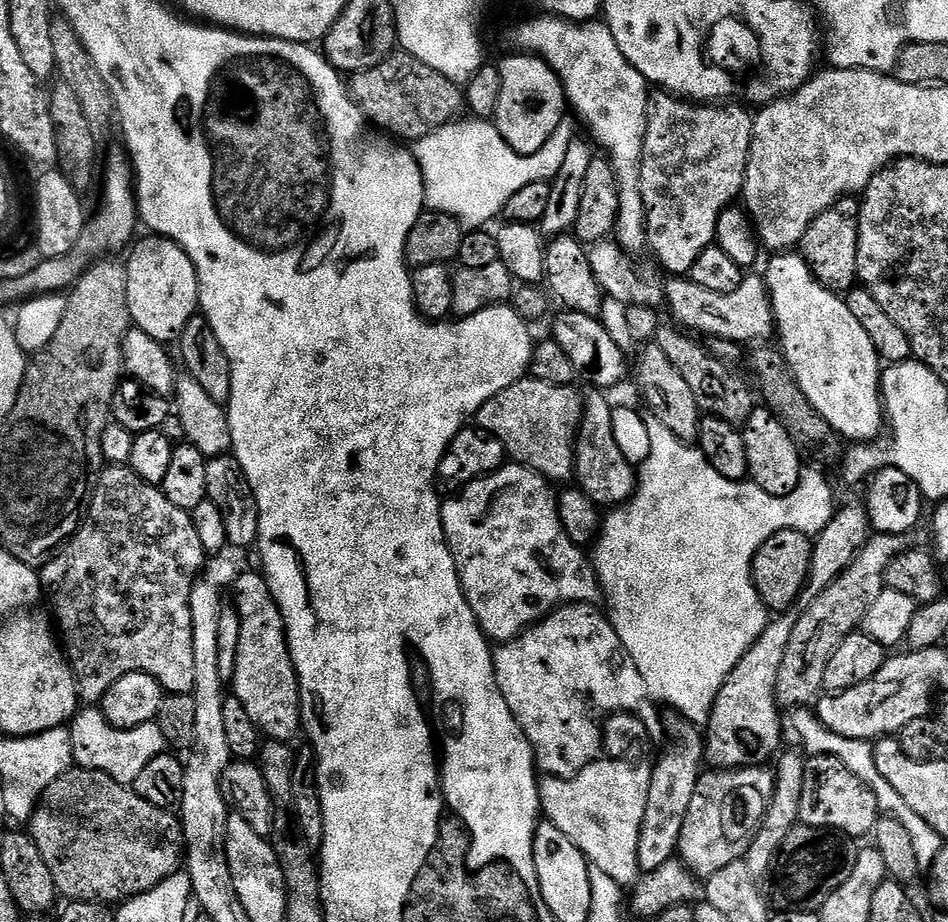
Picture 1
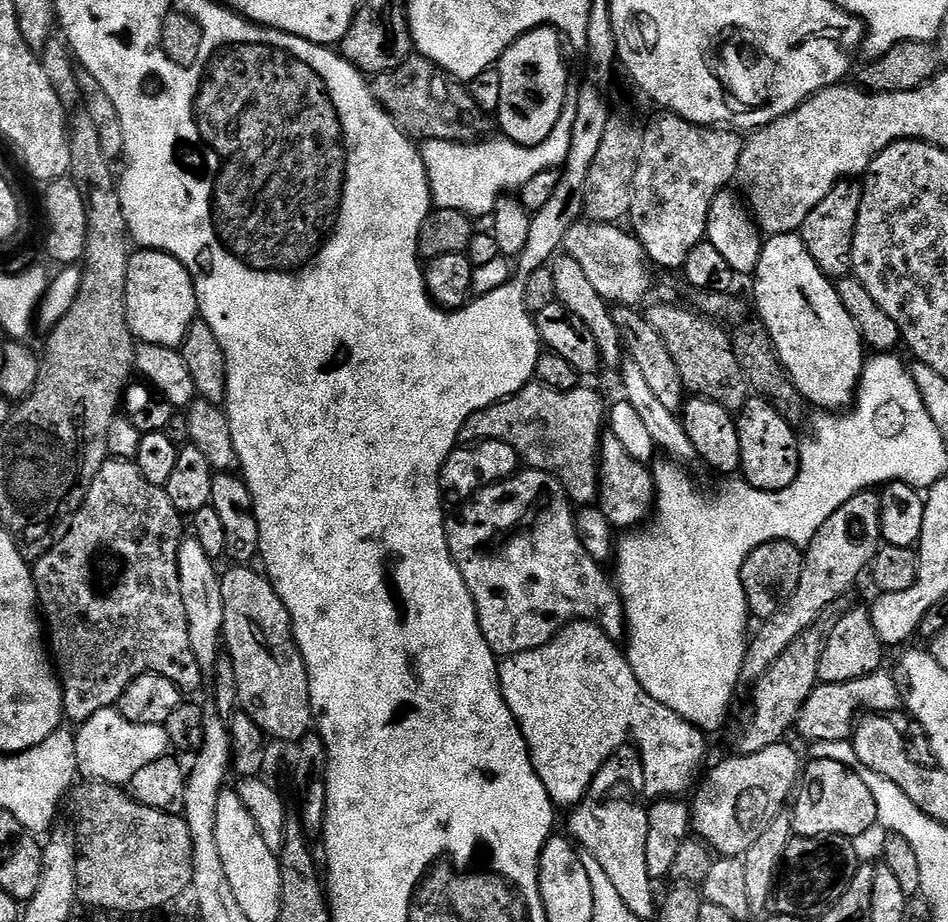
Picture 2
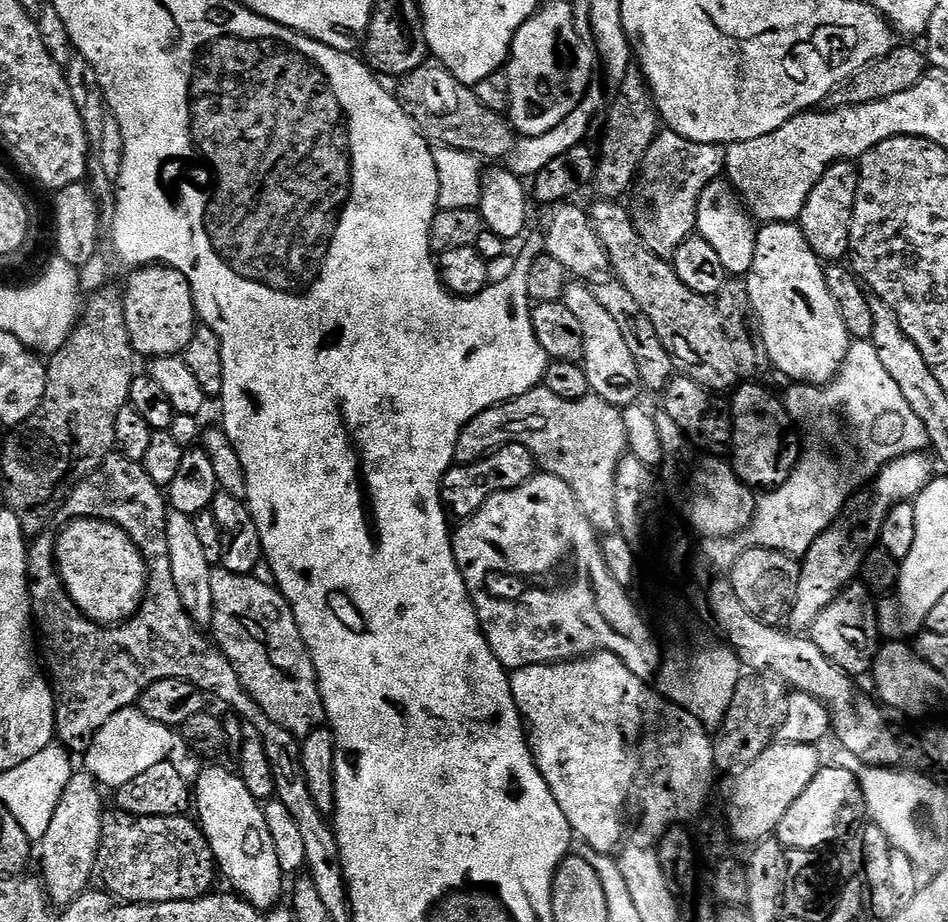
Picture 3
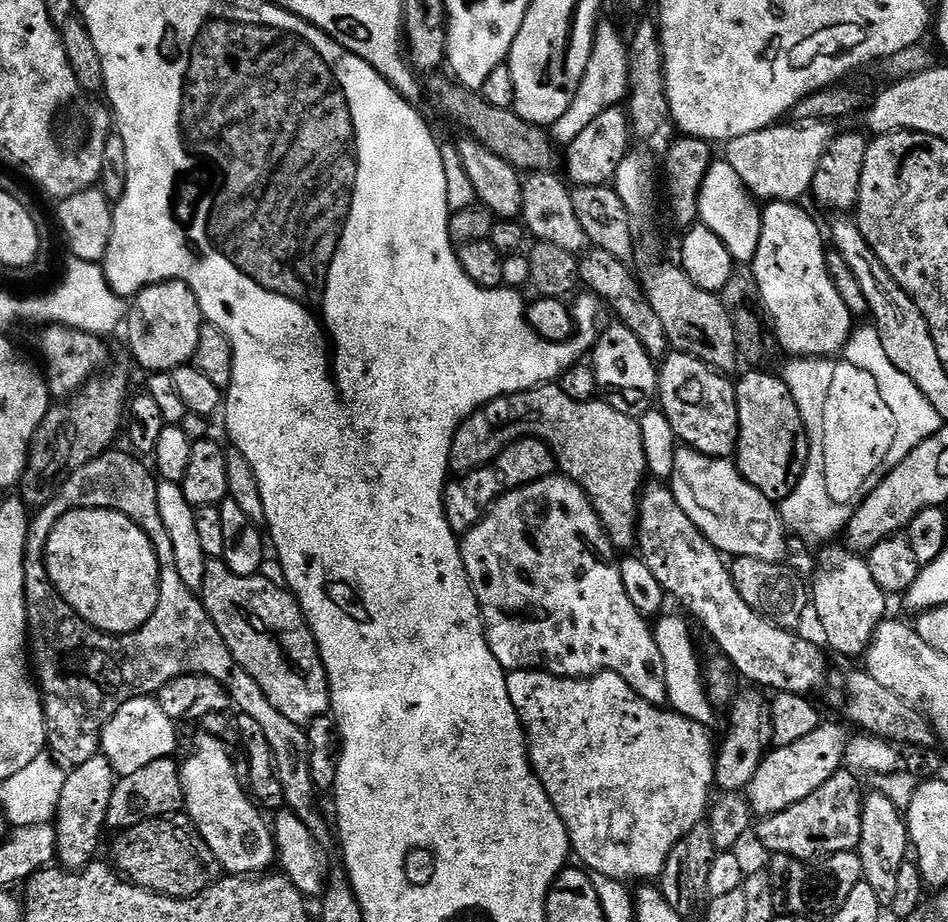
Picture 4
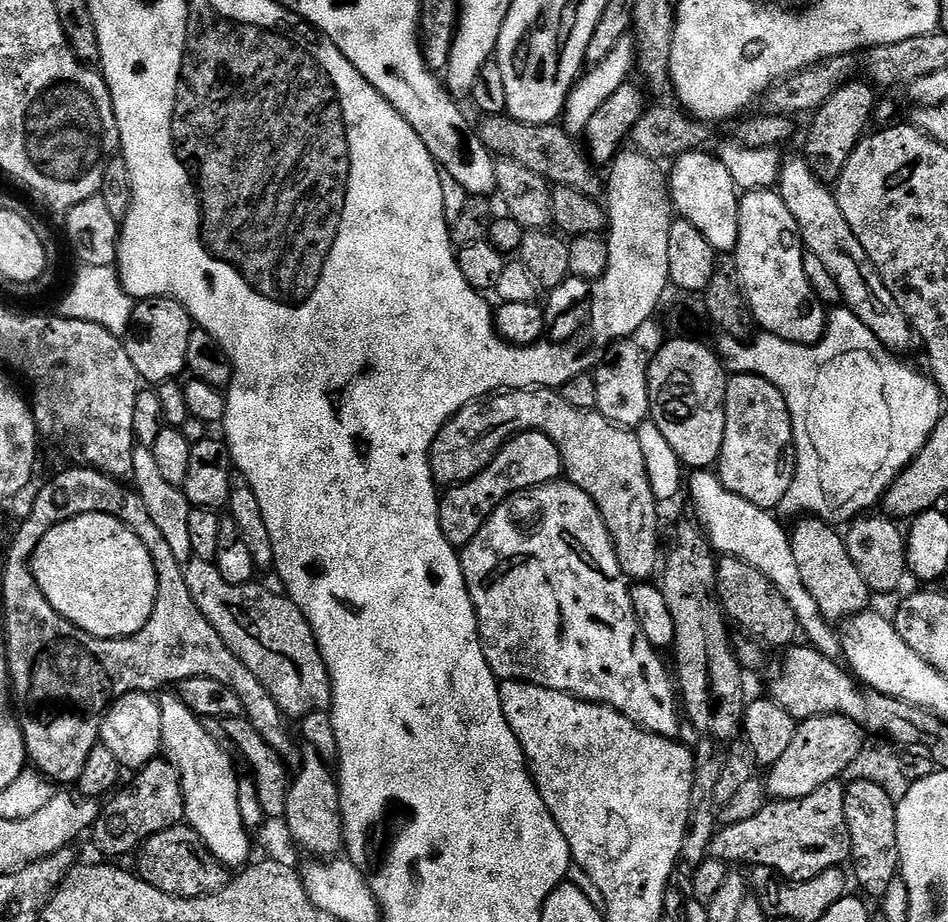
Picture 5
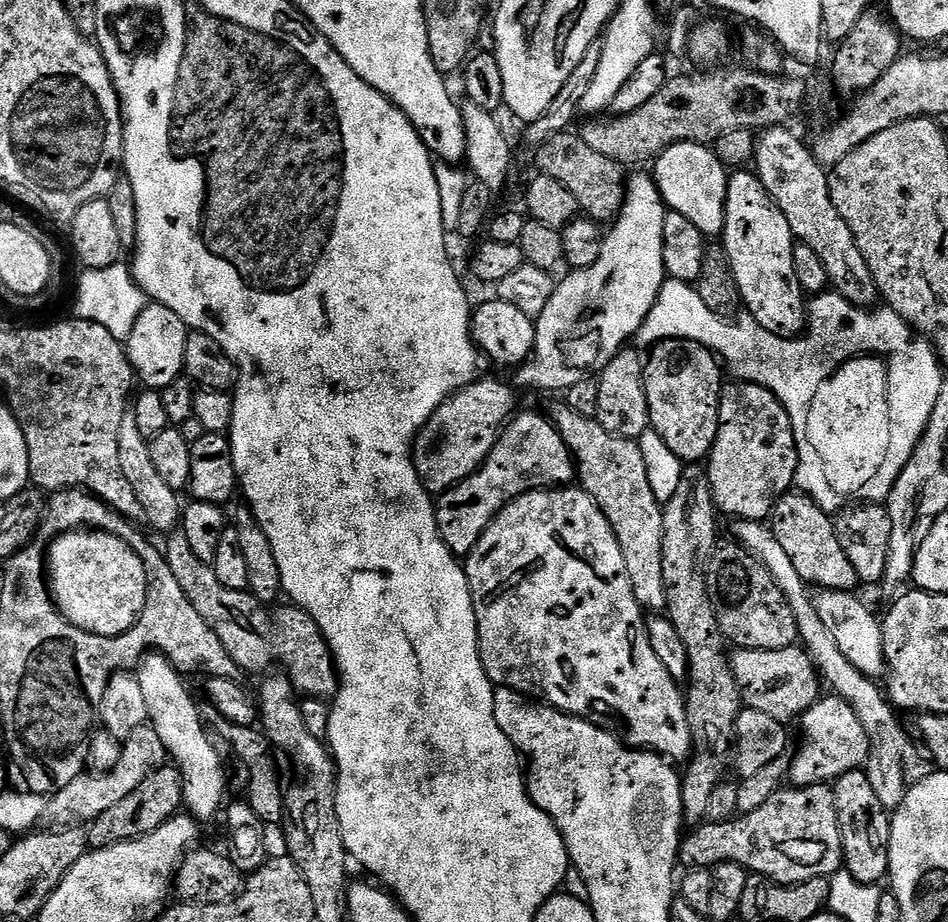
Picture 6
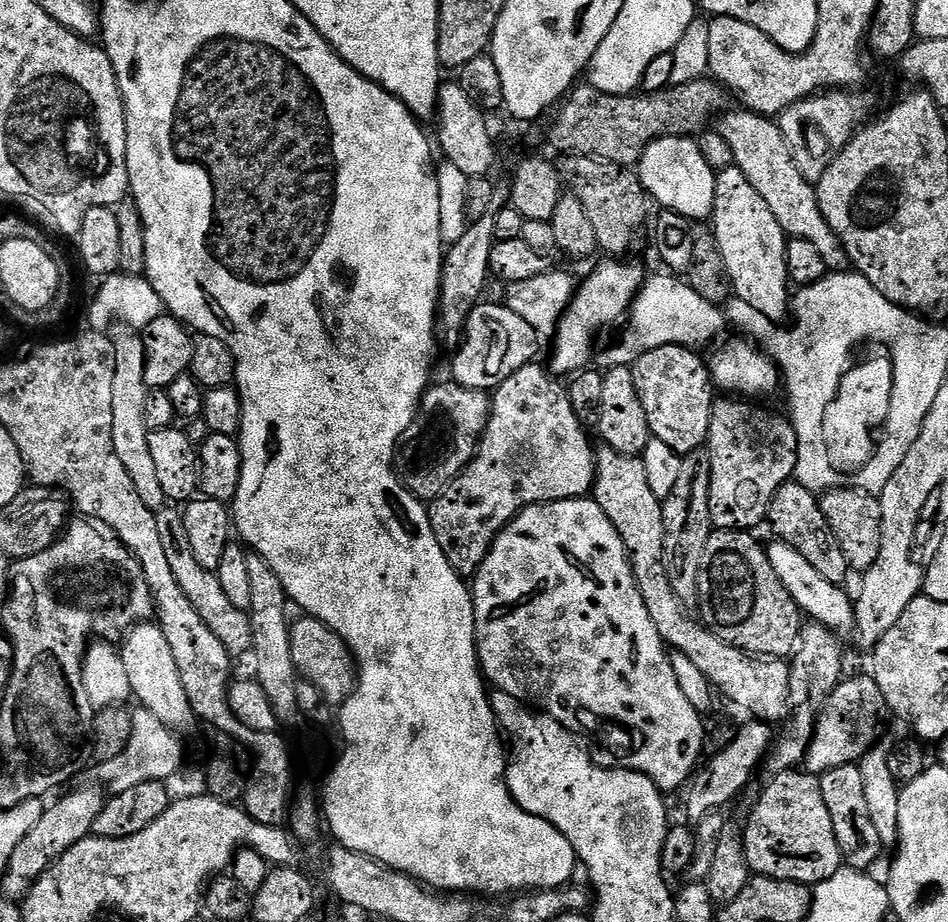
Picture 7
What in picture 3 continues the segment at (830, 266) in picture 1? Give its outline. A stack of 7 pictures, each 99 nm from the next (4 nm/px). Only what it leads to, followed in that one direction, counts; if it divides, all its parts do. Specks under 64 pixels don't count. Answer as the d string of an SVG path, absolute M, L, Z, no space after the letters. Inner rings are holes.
M855 163L831 164L822 174L822 178L818 178L814 190L810 190L806 206L802 206L798 221L800 229L806 242L810 242L810 250L814 250L821 262L840 262L847 257L859 181L860 174Z

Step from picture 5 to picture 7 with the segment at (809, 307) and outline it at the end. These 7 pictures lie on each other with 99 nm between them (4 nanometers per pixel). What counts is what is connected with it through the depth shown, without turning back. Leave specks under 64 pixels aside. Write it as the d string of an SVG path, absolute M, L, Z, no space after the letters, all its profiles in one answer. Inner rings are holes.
M733 166L717 175L716 201L710 224L716 233L716 245L732 282L735 299L750 305L769 322L787 317L790 312L790 281L786 266L789 237L785 236L782 226L778 226L778 218L774 218L770 206L762 202L762 194L754 190L740 168Z

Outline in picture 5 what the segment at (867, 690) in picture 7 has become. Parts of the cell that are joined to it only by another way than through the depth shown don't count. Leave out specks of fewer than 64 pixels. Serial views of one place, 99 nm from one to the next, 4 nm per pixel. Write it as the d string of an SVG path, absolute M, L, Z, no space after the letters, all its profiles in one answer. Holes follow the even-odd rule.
M812 716L799 721L794 742L790 742L786 754L767 769L767 795L778 800L797 800L814 794L814 790L826 786L826 782L840 780L847 767L866 748L864 739L865 733L845 716Z

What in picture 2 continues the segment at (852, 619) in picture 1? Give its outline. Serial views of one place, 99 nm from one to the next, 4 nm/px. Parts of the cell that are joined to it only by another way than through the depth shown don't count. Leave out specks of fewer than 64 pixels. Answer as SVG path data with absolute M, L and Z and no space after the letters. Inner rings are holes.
M819 627L807 628L770 666L770 670L761 680L755 681L752 692L752 720L748 720L732 736L732 744L741 756L758 754L766 746L774 746L785 739L789 731L795 729L796 719L820 678L820 659L824 649L823 631Z

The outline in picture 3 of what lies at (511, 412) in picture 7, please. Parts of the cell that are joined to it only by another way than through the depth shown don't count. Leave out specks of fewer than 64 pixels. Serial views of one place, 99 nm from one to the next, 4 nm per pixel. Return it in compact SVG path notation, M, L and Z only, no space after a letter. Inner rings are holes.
M501 444L473 464L456 464L449 468L448 473L440 479L440 503L444 505L445 513L449 517L457 516L457 521L463 522L482 507L486 498L522 486L522 482L537 475L537 472L537 462L530 450L526 450L526 446Z

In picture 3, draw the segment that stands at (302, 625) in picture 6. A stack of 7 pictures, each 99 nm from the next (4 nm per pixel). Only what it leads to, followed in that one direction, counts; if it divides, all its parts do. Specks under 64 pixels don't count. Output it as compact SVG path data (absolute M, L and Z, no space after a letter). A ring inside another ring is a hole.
M217 567L210 578L212 595L212 622L210 625L214 643L224 657L232 663L242 686L262 706L262 710L274 723L293 734L304 734L317 723L316 715L322 712L320 684L316 681L316 668L312 664L312 655L304 644L294 618L292 608L279 587L273 586L267 579L255 580L255 575L234 574Z

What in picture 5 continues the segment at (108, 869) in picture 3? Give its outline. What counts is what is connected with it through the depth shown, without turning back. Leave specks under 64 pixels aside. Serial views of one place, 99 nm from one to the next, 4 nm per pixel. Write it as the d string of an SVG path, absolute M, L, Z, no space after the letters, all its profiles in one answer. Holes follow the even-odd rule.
M184 822L149 836L140 845L139 856L138 875L150 882L150 886L178 898L193 900L199 896L220 892L230 879L225 865L221 864L218 858L214 858L214 854L202 842L200 835Z

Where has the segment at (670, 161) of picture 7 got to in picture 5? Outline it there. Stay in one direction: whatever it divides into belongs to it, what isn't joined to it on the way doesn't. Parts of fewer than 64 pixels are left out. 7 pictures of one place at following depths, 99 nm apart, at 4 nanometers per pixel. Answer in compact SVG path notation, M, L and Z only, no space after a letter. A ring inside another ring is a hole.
M703 151L684 153L675 161L676 180L671 181L670 195L675 211L696 227L708 239L717 253L731 253L740 239L740 196L730 170L715 155L703 156Z

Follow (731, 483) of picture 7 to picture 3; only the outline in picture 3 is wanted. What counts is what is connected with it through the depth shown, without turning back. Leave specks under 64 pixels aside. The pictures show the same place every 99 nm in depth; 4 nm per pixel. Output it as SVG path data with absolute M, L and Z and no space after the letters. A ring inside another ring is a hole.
M744 382L731 393L732 438L730 463L740 483L749 489L779 490L792 476L802 451L802 440L787 407L760 382Z

